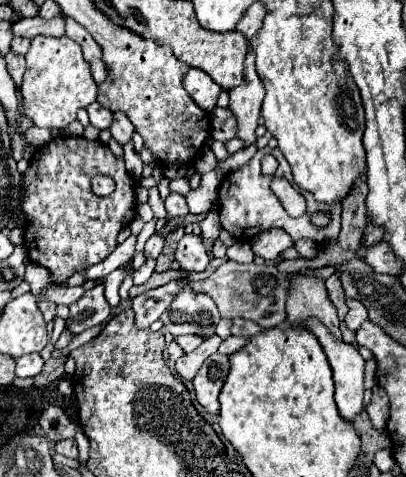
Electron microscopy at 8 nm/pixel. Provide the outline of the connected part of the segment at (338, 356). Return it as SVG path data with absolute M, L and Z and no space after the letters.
M308 319L306 323L302 323L304 329L308 329L310 333L314 333L314 337L320 341L330 367L332 367L332 379L334 379L334 387L336 387L336 405L340 415L346 421L354 421L354 417L364 409L362 403L362 395L364 395L364 359L358 353L358 349L354 345L348 345L340 339L336 339L334 335L330 335L328 327L324 327L324 323L320 323L318 319Z

